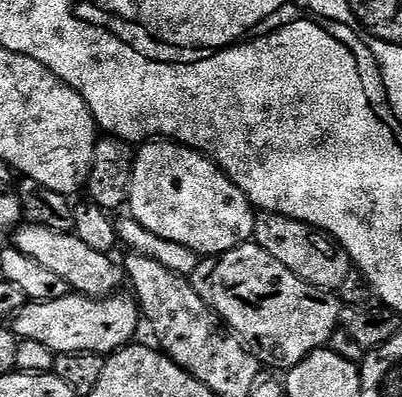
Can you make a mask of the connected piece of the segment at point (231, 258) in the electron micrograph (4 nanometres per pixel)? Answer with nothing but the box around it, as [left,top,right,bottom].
[191,240,343,368]

